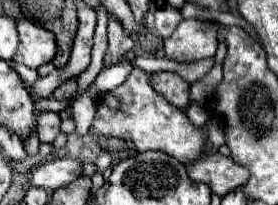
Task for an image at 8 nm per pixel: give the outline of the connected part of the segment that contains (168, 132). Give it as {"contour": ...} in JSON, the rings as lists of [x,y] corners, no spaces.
{"contour":[[[134,68],[128,82],[124,86],[120,86],[118,92],[128,92],[130,98],[120,98],[122,100],[120,110],[112,110],[102,102],[98,106],[96,118],[92,122],[92,132],[94,134],[114,136],[114,138],[132,142],[138,152],[162,150],[162,152],[166,152],[166,154],[170,154],[170,156],[174,156],[176,160],[182,160],[182,162],[184,160],[188,160],[188,162],[196,160],[202,154],[204,144],[206,144],[202,128],[194,126],[188,120],[184,110],[176,108],[162,94],[154,92],[146,72],[142,72],[140,68]]]}

